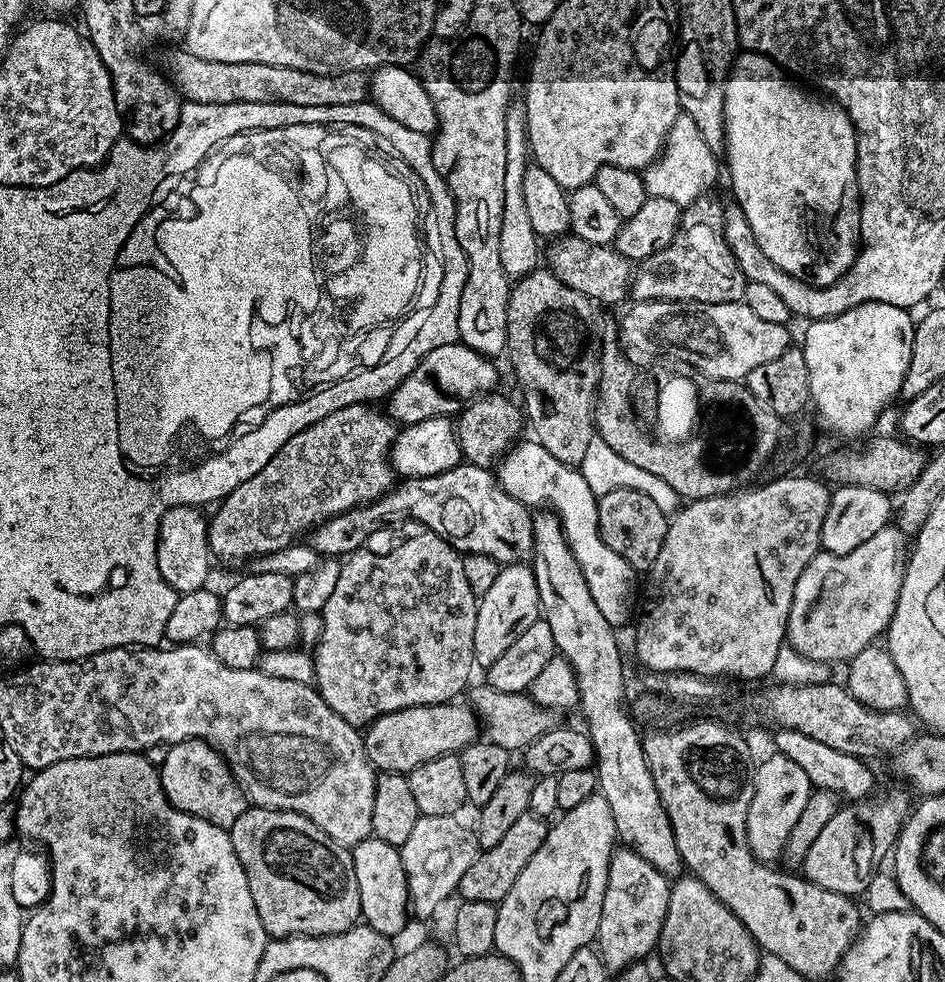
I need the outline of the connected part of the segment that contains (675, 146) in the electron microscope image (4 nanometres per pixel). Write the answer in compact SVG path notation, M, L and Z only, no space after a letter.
M682 114L676 119L674 126L670 126L664 138L664 149L660 151L656 161L643 169L644 185L649 196L667 198L669 202L681 206L693 204L715 182L716 160L717 153L712 152L710 146L706 146L694 118Z

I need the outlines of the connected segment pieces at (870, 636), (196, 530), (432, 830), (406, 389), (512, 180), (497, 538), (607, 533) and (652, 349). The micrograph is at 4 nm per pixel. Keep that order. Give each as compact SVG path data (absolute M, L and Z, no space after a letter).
M889 526L878 530L874 538L862 542L862 546L858 546L858 550L850 554L835 556L833 552L817 552L815 558L806 566L806 570L802 570L794 586L794 602L788 615L787 643L811 660L847 662L873 642L879 641L885 635L888 623L892 621L900 593L902 556L900 560L899 554L896 553L900 543L902 537L899 528Z
M179 504L160 519L160 529L156 535L156 559L162 578L176 593L198 590L209 583L208 571L214 565L214 557L208 550L209 517L203 516L199 507Z
M422 816L414 822L410 838L400 850L402 866L408 879L408 898L413 917L432 916L444 904L451 892L455 893L462 882L462 874L470 870L470 862L482 849L471 827L459 824L456 816Z
M455 343L435 347L403 378L386 399L386 412L397 425L426 422L435 416L451 417L477 396L485 395L497 387L496 368L491 359L478 354L470 346Z
M516 102L506 114L506 186L502 206L502 230L498 233L498 254L502 258L502 270L512 282L520 281L531 274L542 260L542 240L530 222L522 194L522 178L526 175L529 163L528 123L524 117L523 103Z
M462 462L449 472L404 478L375 504L351 508L311 529L312 548L324 558L344 558L365 547L364 539L379 524L395 520L421 520L427 531L438 534L461 554L474 552L494 558L501 566L527 561L534 552L533 513L510 498L489 469Z
M633 488L610 490L598 497L596 505L598 506L598 530L604 537L606 546L610 546L610 550L614 550L614 554L622 554L622 558L626 558L626 562L630 562L633 570L646 570L650 566L654 566L654 558L658 558L658 550L662 550L662 542L666 538L669 513L664 512L662 506L658 506L658 502L654 502L654 498L650 498L650 494L642 494L642 490Z
M642 300L631 305L630 309L624 316L622 322L620 321L619 333L623 345L631 351L634 350L638 357L644 360L654 360L660 358L664 353L676 353L681 362L694 366L698 373L705 377L714 379L730 379L743 381L750 374L750 370L754 370L754 366L762 366L762 362L778 358L787 348L790 347L790 340L788 340L788 328L782 324L775 324L774 322L762 322L762 318L758 318L758 314L754 314L754 310L750 310L743 302L735 304L699 304L693 300Z

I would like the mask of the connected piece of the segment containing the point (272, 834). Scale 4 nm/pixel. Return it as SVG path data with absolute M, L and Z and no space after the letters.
M250 806L234 822L230 829L230 835L234 842L234 854L238 854L238 862L242 862L242 870L246 870L246 882L250 886L250 894L254 897L254 906L258 906L258 918L262 918L262 926L268 932L269 937L282 936L333 936L342 934L350 928L356 927L361 919L360 895L358 894L358 878L354 878L354 858L349 845L334 842L326 830L322 830L314 822L310 822L302 814L297 812L283 812L280 808L257 808Z

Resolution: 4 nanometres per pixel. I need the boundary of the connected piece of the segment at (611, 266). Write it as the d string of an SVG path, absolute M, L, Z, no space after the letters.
M571 234L557 237L549 244L544 254L547 269L566 286L601 305L616 304L629 295L633 273L631 261L618 254L611 245L586 242Z

